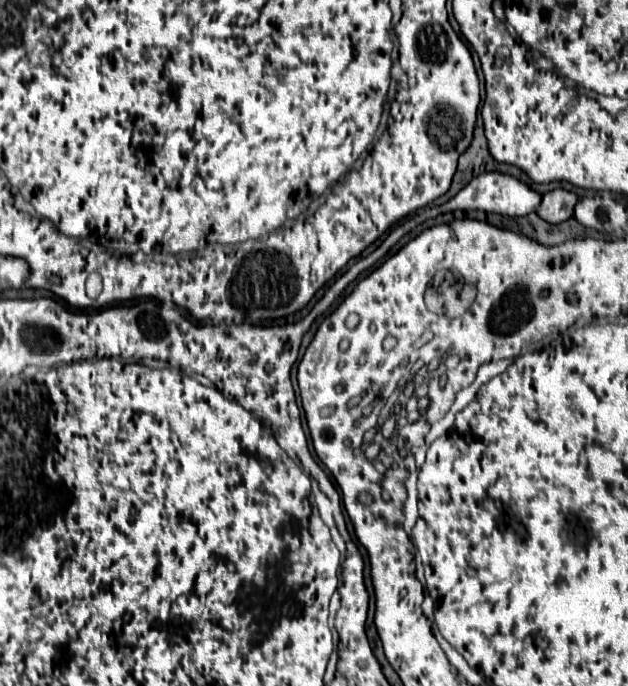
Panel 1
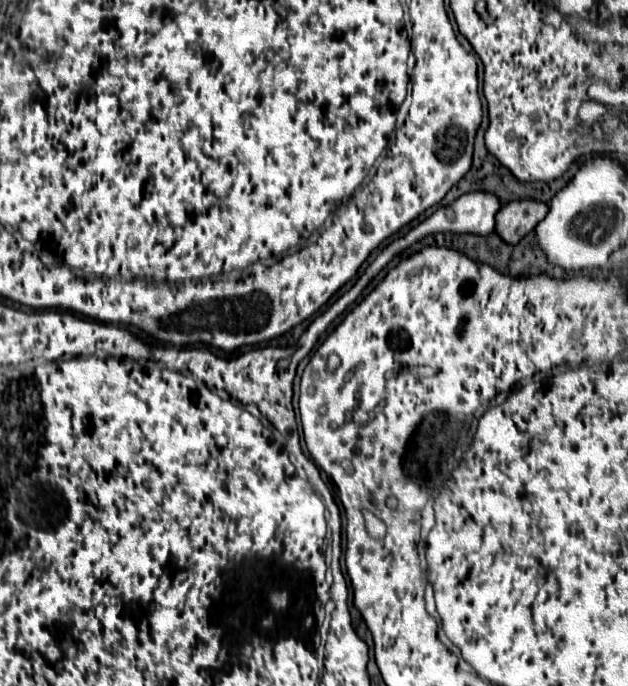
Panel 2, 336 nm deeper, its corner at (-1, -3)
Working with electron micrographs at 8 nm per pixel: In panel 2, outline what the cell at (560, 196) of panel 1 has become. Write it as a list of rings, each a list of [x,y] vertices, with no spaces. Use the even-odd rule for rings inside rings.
[[[516,200],[504,204],[496,214],[496,232],[508,244],[520,242],[548,214],[548,204],[538,200]]]

